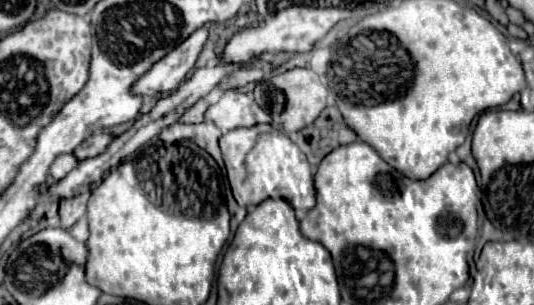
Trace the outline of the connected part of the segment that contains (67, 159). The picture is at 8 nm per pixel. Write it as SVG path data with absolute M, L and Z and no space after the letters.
M63 154L63 156L57 156L55 162L51 164L49 168L49 174L55 178L55 180L61 180L65 174L69 174L73 168L77 166L77 160L73 154Z

